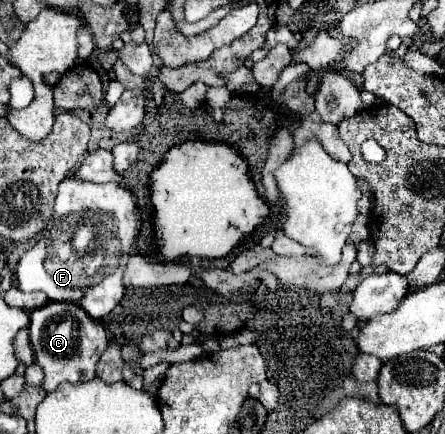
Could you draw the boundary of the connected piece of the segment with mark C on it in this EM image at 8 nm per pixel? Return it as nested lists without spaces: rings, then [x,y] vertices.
[[[48,302],[42,308],[30,312],[30,344],[36,364],[44,370],[42,388],[46,392],[56,390],[62,382],[88,382],[96,376],[96,362],[106,350],[104,326],[90,318],[82,308],[72,302]]]

